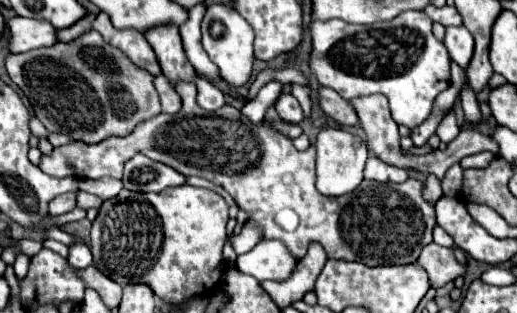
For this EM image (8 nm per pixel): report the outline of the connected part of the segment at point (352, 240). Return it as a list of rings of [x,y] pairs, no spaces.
[[[178,82],[176,92],[182,98],[182,110],[174,118],[150,118],[134,128],[132,134],[124,138],[108,138],[106,142],[86,146],[84,142],[70,142],[66,146],[54,148],[50,154],[42,154],[40,170],[56,178],[122,178],[124,164],[134,154],[146,154],[148,158],[176,168],[184,176],[202,176],[218,186],[222,186],[236,204],[250,212],[250,222],[256,222],[264,228],[264,238],[278,238],[290,246],[290,252],[296,258],[304,258],[312,242],[322,244],[328,258],[362,262],[366,266],[392,266],[392,264],[410,264],[416,262],[422,248],[432,242],[432,228],[436,224],[434,206],[422,198],[422,182],[408,178],[402,184],[380,184],[380,182],[362,182],[362,194],[354,192],[354,214],[342,214],[342,210],[352,202],[352,194],[340,198],[326,198],[316,190],[316,150],[310,146],[304,152],[298,152],[286,136],[272,130],[266,124],[252,124],[246,116],[240,114],[234,106],[222,106],[216,112],[202,110],[196,104],[196,86],[194,82]]]

